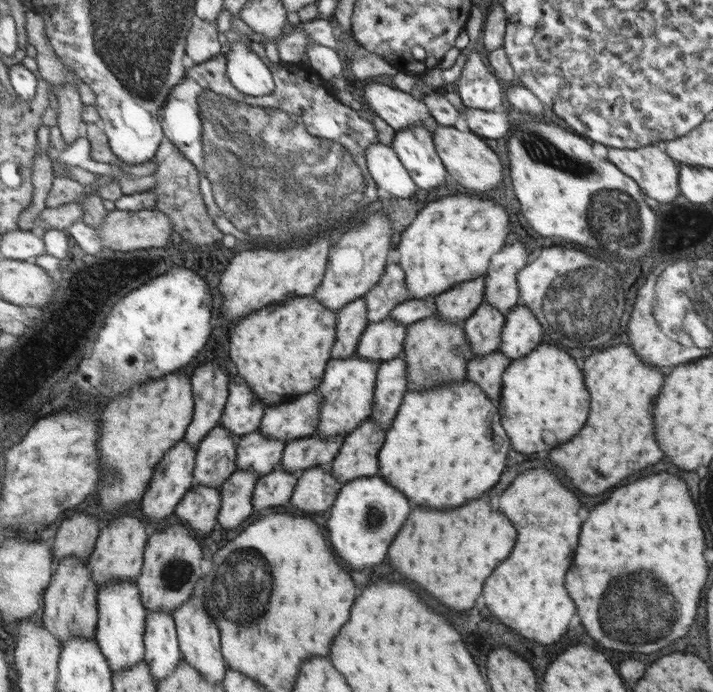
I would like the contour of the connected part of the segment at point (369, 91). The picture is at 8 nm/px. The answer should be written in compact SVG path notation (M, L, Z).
M371 80L360 84L359 90L362 90L370 110L395 131L422 123L432 134L438 126L425 102L416 100L410 93Z

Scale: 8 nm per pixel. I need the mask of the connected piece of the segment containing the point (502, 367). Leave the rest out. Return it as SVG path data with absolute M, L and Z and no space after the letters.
M501 350L494 351L490 355L478 355L470 363L467 378L482 386L482 390L492 398L492 402L498 404L501 378L511 361Z

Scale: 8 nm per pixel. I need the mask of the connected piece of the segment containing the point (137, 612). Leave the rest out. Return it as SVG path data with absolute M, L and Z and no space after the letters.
M134 579L130 582L110 583L101 588L100 620L97 630L97 639L100 641L110 664L117 674L118 671L129 670L138 663L147 660L147 646L145 634L149 622L149 609L146 608L142 589Z

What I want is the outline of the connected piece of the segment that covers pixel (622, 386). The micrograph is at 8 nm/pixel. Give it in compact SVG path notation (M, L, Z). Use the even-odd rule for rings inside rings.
M631 344L592 354L584 362L584 368L590 396L594 396L590 424L586 424L582 436L554 448L550 460L580 492L596 496L664 458L654 436L654 406L664 384L664 374L660 368L648 366Z

